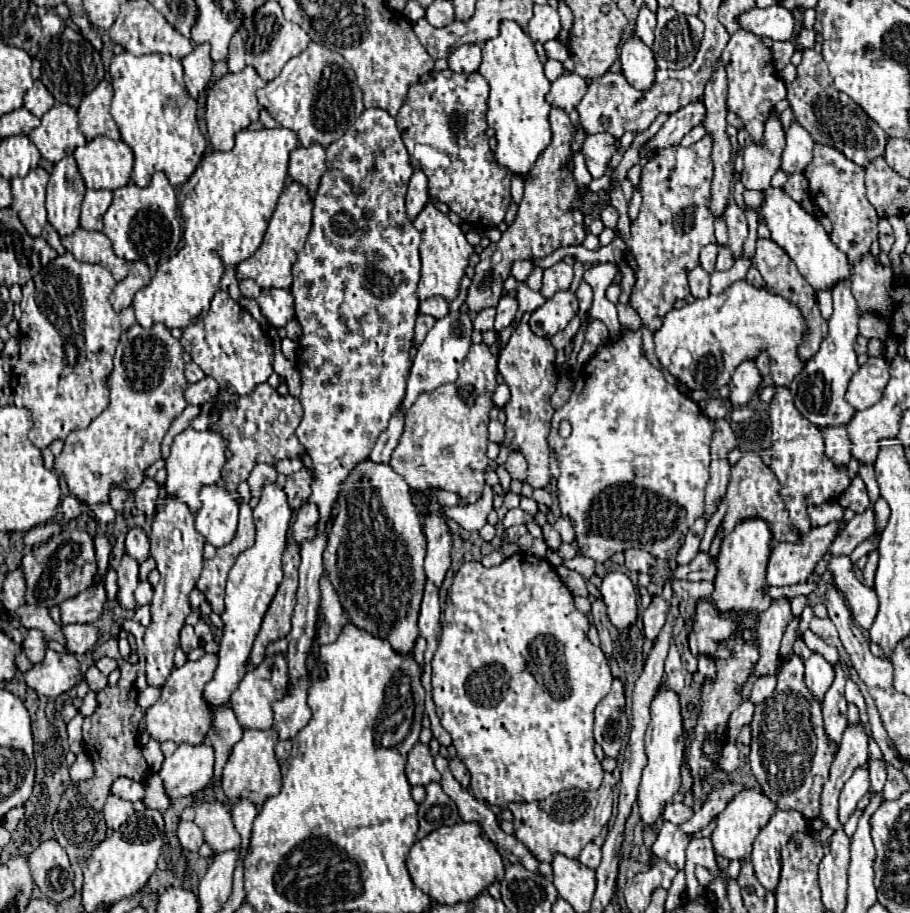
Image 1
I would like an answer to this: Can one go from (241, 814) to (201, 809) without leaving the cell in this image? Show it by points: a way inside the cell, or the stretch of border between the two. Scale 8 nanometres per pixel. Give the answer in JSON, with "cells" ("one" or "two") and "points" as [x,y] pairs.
{"cells":"two","points":[[231,812],[234,826],[236,827],[236,830],[241,834],[241,847]]}

